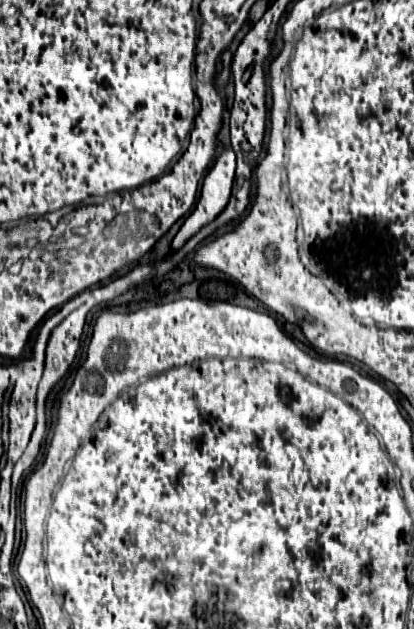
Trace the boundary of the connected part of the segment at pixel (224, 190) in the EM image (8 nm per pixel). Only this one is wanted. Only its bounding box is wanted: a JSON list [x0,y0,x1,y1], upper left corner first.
[171,147,235,251]

